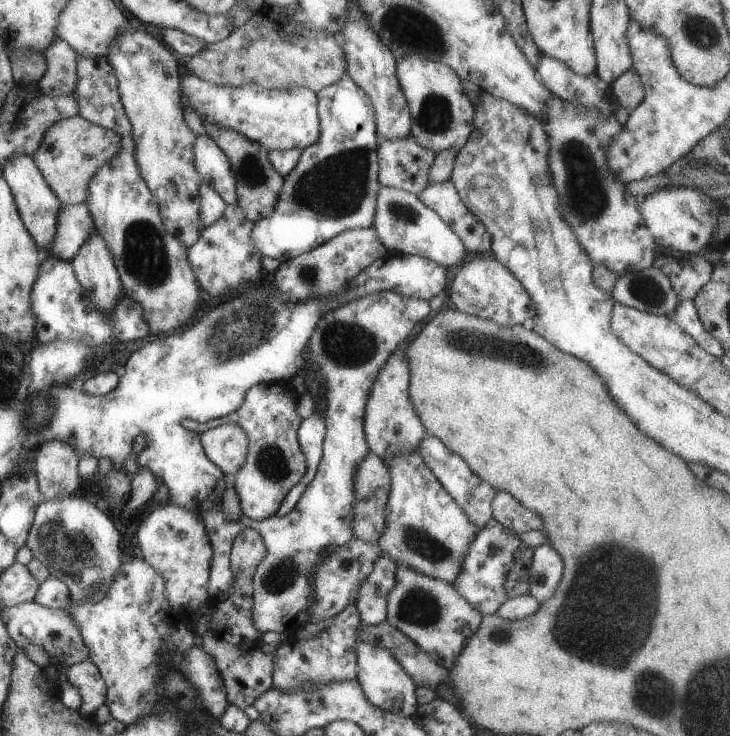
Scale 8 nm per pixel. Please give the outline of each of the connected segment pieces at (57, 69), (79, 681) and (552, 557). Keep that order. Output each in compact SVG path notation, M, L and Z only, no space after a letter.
M57 38L43 50L47 69L36 86L42 95L72 97L78 82L77 52L66 41Z
M86 659L64 671L67 679L79 690L82 701L79 713L87 719L94 719L96 710L105 703L107 694L107 686L98 667Z
M552 545L535 548L528 579L529 594L539 603L546 602L561 581L563 570L563 558Z

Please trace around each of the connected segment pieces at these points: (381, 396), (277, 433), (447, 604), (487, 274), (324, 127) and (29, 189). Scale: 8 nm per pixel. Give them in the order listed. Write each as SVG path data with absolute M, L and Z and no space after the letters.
M395 350L382 365L371 384L365 408L363 429L369 450L388 461L400 453L416 453L422 439L428 435L409 395L410 369L406 352Z
M289 380L278 383L260 383L250 387L245 401L236 410L202 422L201 420L182 419L180 424L186 430L198 434L223 424L239 424L249 438L248 454L240 470L231 480L234 482L242 514L252 520L261 521L275 514L290 492L306 472L307 462L298 440L298 427L301 416L297 411L297 400Z
M406 565L397 566L395 577L396 584L388 593L386 620L449 671L478 630L483 614L458 593L452 583L419 573Z
M469 255L462 270L450 284L450 298L458 311L481 319L493 320L500 326L529 325L535 306L522 283L492 255Z
M348 75L340 77L334 84L328 85L322 88L316 93L317 98L317 111L321 120L320 123L320 136L318 140L303 148L301 157L296 163L296 166L284 177L284 186L281 188L278 200L275 202L274 210L265 217L262 217L258 222L253 223L251 230L251 239L255 244L255 251L258 251L260 255L270 256L270 258L276 258L280 262L286 262L287 259L297 257L299 254L308 252L314 247L320 246L323 242L334 238L340 232L355 229L355 228L368 228L373 226L375 219L377 192L381 187L379 183L379 162L377 155L378 142L380 138L377 136L377 126L375 117L375 108L372 104L371 98L364 92L363 88L360 88Z
M18 154L11 156L5 162L1 176L10 185L21 219L39 248L42 260L46 260L48 256L53 256L48 254L46 250L55 239L58 213L62 202L54 194L31 156Z

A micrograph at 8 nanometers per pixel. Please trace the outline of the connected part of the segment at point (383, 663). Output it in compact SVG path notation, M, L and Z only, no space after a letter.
M358 641L356 647L358 670L357 679L362 685L368 702L382 710L394 712L395 715L412 717L417 712L419 702L415 690L413 678L405 671L393 654L377 644L371 645L366 641Z

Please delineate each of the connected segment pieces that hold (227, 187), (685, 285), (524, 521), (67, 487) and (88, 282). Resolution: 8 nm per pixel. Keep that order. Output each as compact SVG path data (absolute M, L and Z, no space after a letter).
M208 134L197 135L193 146L195 169L228 205L237 204L237 188L230 161Z
M657 245L652 266L668 275L680 300L693 300L704 284L711 280L714 264L704 259L701 253L685 255L683 252Z
M498 491L491 505L493 517L515 533L521 534L529 530L542 530L543 528L542 517L527 509L509 492Z
M46 441L36 450L33 458L37 481L42 496L46 499L63 499L74 494L82 480L78 472L79 458L77 451L64 441Z
M98 230L71 260L76 278L98 311L110 313L123 295L114 257Z

